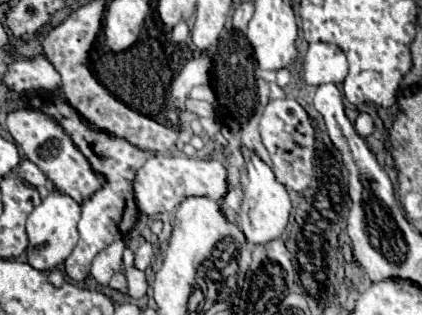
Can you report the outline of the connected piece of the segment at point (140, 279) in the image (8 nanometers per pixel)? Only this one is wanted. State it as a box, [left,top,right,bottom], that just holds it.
[124,247,148,299]

